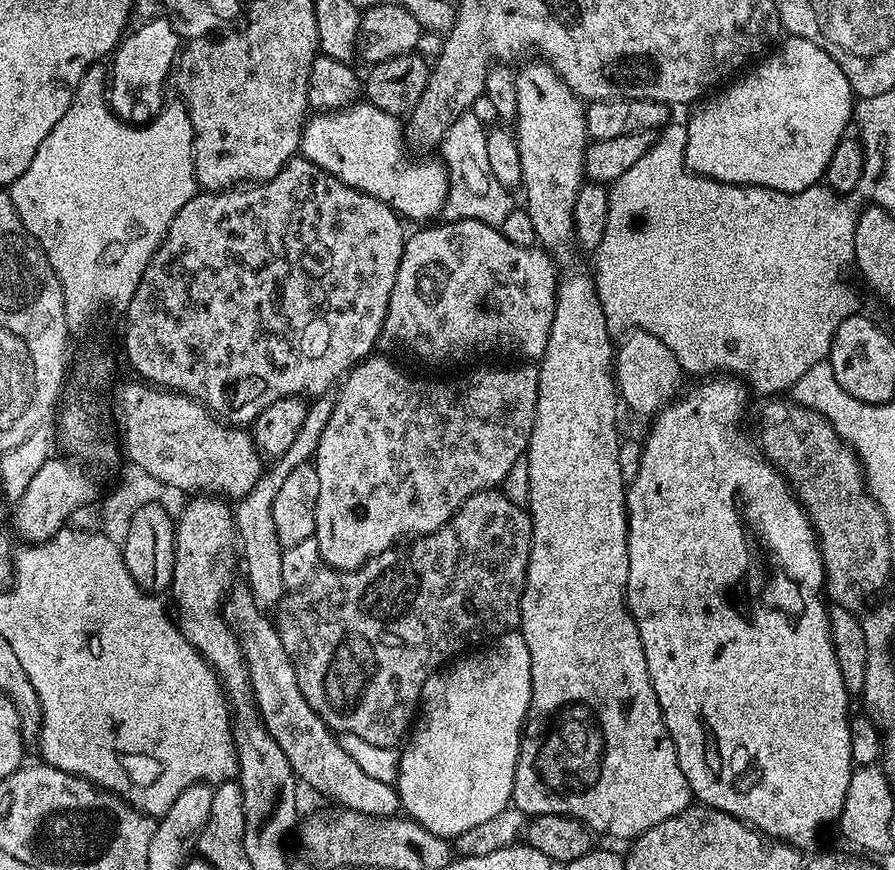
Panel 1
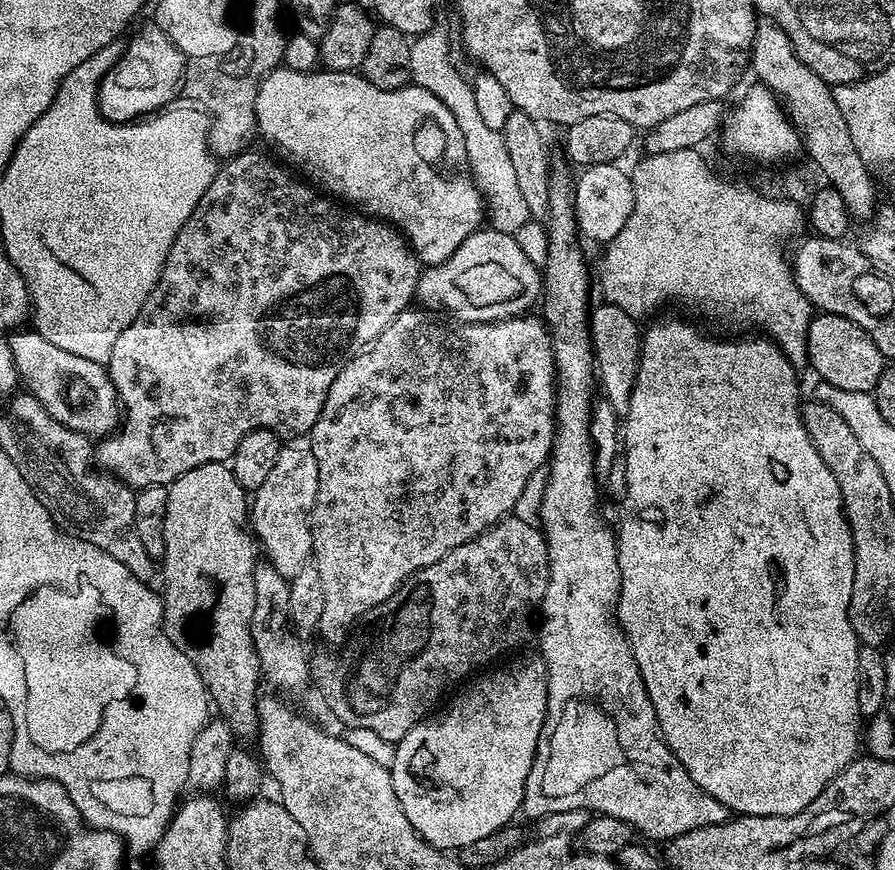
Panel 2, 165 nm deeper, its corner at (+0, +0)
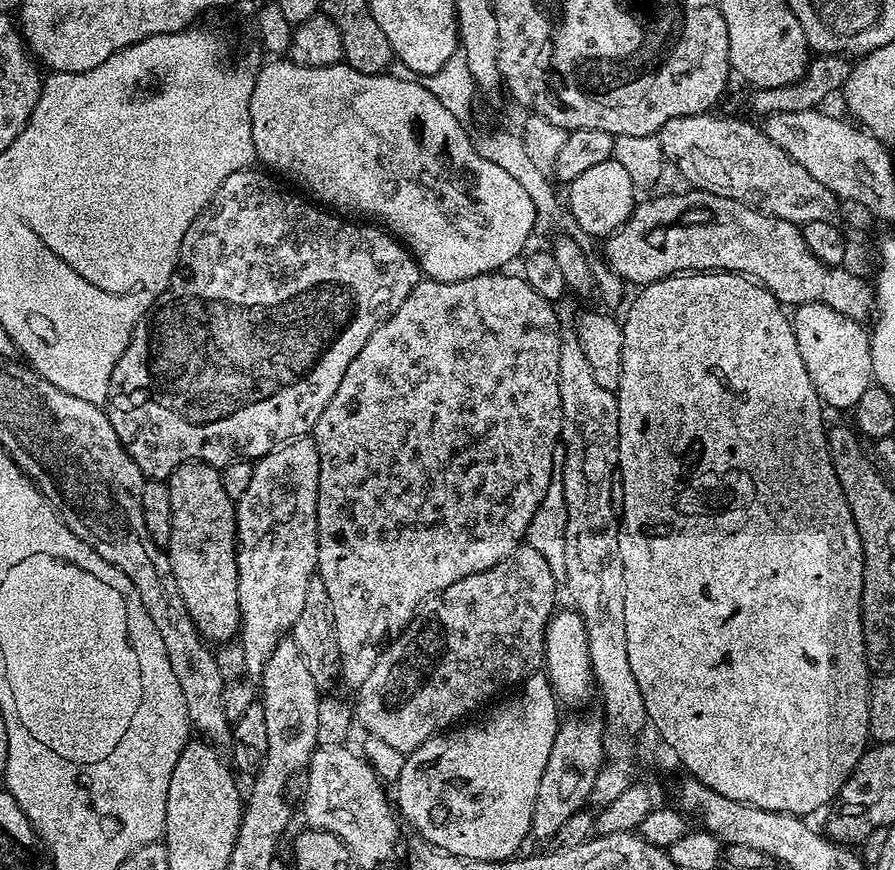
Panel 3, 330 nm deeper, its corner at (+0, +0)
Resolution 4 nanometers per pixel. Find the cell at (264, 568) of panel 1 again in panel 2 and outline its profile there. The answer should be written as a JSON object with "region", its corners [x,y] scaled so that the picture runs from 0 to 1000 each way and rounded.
{"region":[[[304,648],[284,651],[284,707],[280,710],[280,736],[288,752],[294,780],[322,795],[333,795],[345,787],[347,762],[339,734],[330,729],[323,710],[324,683],[321,666]]]}

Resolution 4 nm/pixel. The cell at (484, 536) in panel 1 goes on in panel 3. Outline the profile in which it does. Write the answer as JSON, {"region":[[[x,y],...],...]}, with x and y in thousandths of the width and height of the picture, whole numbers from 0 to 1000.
{"region":[[[588,623],[565,637],[565,641],[561,641],[561,646],[547,655],[512,664],[507,674],[498,674],[498,678],[477,691],[460,710],[459,725],[465,725],[469,731],[475,730],[466,740],[434,738],[428,741],[418,770],[413,770],[413,776],[397,792],[397,831],[401,836],[403,832],[410,845],[427,848],[427,853],[440,857],[440,862],[455,867],[483,846],[491,846],[493,841],[526,824],[526,818],[535,809],[544,810],[560,799],[558,795],[562,791],[571,792],[580,787],[604,757],[608,726],[622,698],[621,676],[623,680],[623,668],[619,660],[615,660],[615,651],[606,637],[601,637],[601,632]]]}

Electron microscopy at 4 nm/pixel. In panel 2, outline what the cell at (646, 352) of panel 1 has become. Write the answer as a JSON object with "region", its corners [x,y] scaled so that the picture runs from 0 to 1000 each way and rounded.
{"region":[[[678,347],[663,353],[659,359],[659,376],[661,379],[661,405],[666,408],[666,430],[668,446],[674,459],[695,480],[702,474],[702,459],[711,438],[711,418],[715,415],[715,393],[717,377],[707,364],[699,361],[691,352]]]}

